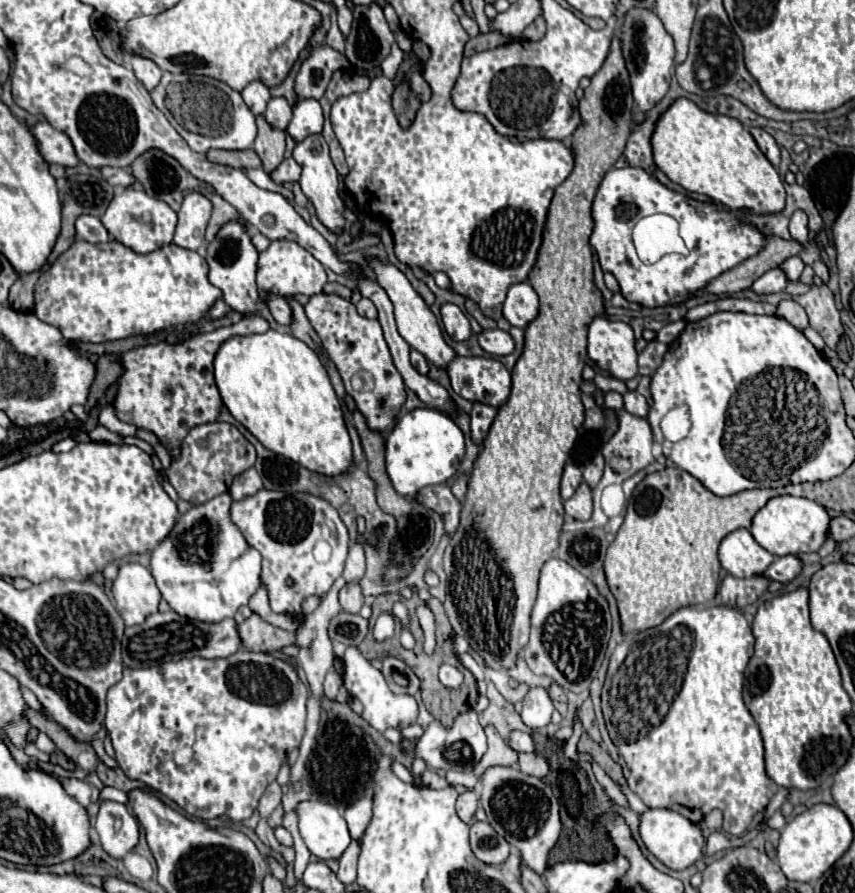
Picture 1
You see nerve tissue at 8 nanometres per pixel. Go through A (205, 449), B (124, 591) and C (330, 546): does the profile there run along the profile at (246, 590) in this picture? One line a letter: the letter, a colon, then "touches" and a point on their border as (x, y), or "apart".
A: touches (208, 499)
B: touches (155, 582)
C: touches (247, 542)

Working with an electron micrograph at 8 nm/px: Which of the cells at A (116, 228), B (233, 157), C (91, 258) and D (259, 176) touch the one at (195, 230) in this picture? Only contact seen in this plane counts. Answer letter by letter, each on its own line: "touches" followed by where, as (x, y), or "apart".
A: touches (175, 226)
B: apart
C: touches (184, 247)
D: apart

